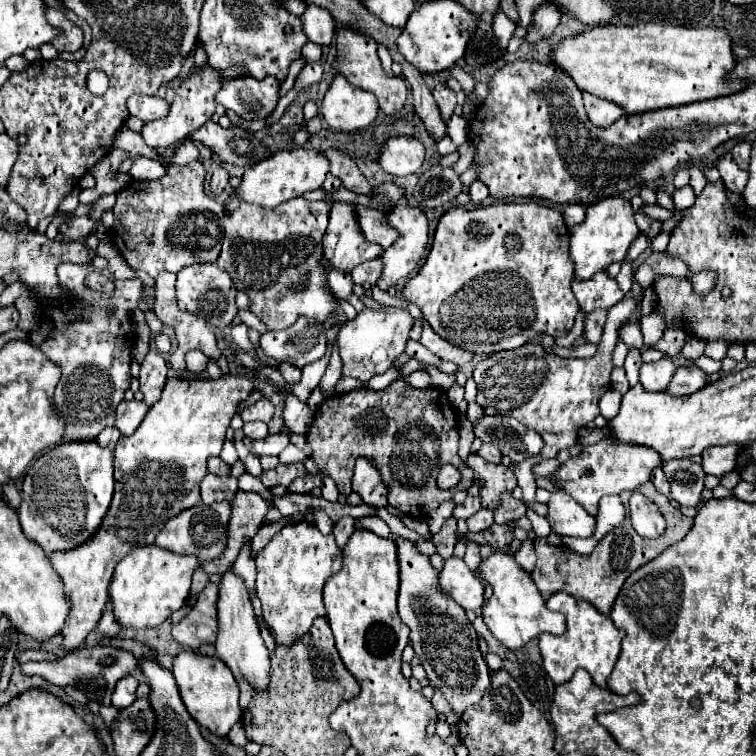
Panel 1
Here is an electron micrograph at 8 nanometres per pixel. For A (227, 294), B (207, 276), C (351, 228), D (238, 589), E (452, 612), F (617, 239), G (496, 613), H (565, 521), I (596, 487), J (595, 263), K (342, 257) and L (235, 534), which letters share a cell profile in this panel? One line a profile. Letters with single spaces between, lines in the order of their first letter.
A B
C K
D
E
F J
G
H
I
L

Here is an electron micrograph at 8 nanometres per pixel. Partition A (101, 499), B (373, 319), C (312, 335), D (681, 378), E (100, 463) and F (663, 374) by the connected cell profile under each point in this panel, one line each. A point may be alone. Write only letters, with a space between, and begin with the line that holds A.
A E
B
C
D
F

